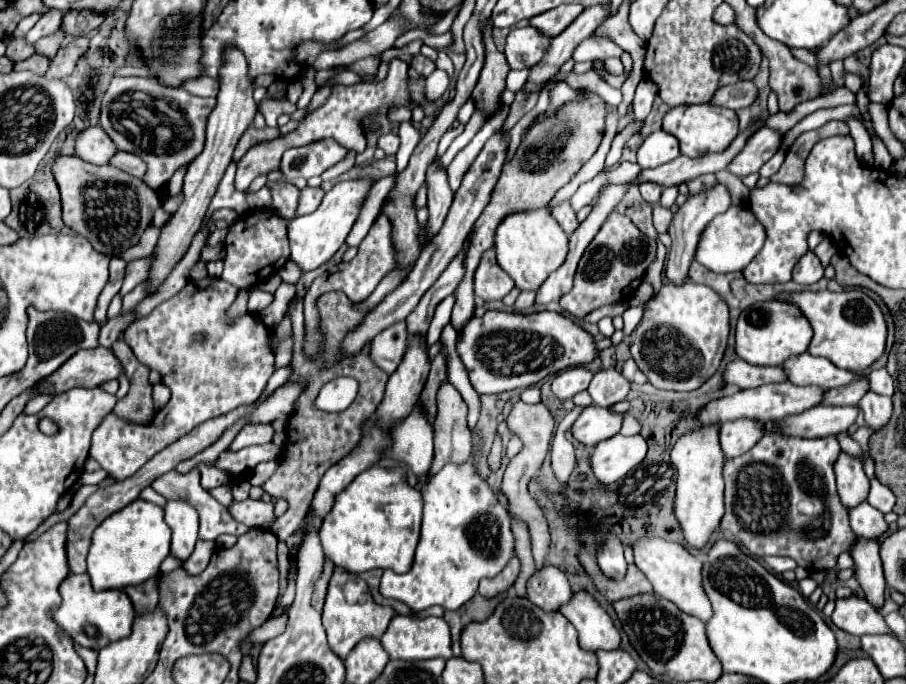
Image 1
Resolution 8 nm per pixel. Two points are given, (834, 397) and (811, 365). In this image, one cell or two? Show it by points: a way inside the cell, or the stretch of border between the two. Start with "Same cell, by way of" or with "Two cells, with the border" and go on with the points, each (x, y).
Two cells, with the border (827, 391), (830, 391), (831, 389), (836, 389), (838, 386), (851, 385), (853, 381), (856, 381), (859, 378), (860, 374)

